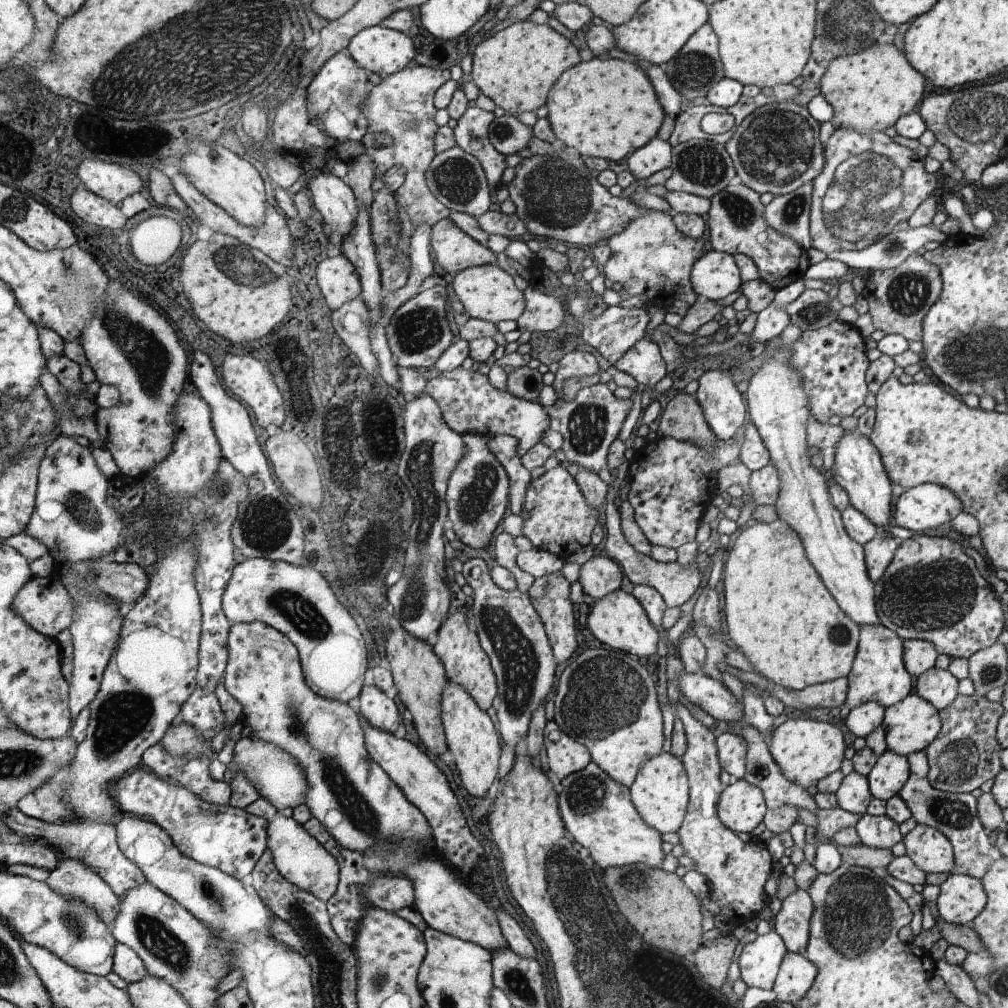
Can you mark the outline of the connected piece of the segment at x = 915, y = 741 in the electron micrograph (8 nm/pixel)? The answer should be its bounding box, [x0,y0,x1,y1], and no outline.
[881,692,941,757]

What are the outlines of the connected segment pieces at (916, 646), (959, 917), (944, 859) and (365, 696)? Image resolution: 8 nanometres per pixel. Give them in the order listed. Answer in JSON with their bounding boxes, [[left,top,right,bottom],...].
[[903,639,939,678],[937,875,987,925],[904,825,955,873],[358,685,400,733]]

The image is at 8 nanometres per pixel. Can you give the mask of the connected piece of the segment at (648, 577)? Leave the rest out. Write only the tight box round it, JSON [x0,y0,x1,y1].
[606,500,703,608]

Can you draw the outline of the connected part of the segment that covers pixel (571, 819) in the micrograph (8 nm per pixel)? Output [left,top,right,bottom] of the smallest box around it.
[559,760,664,870]

